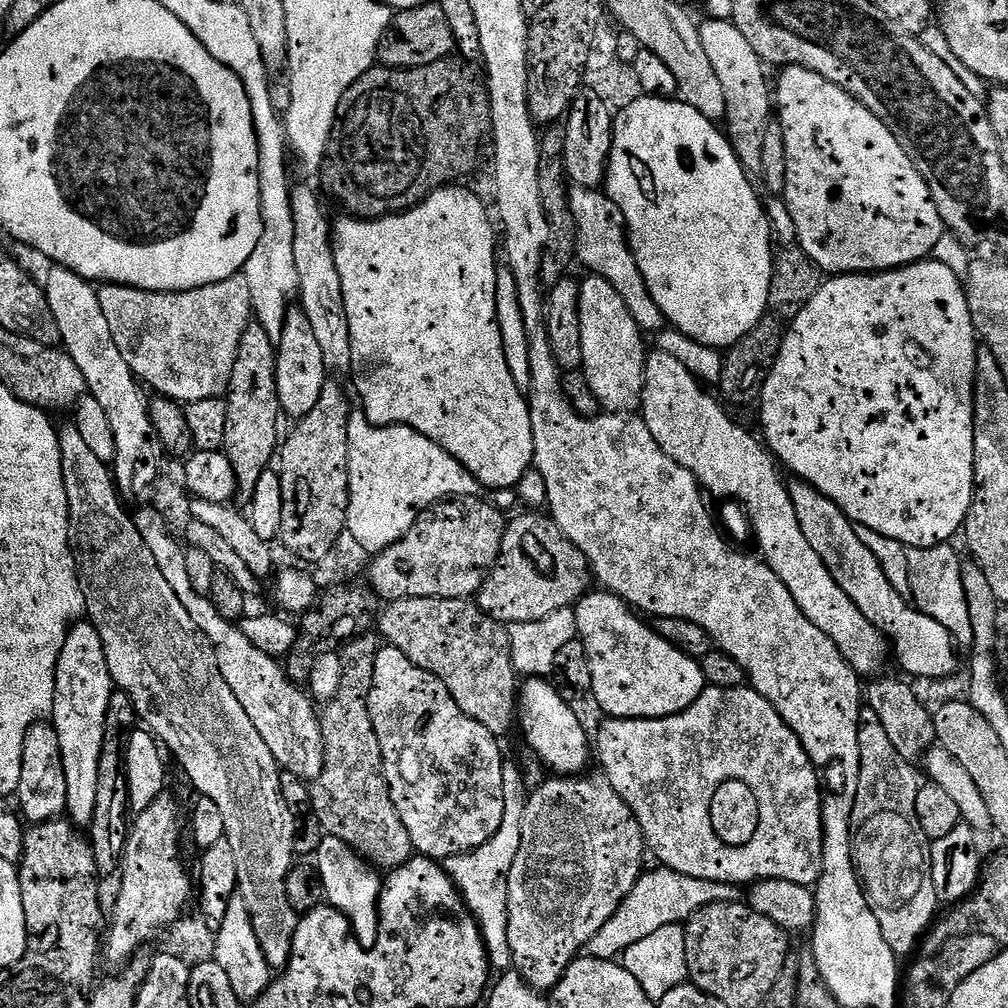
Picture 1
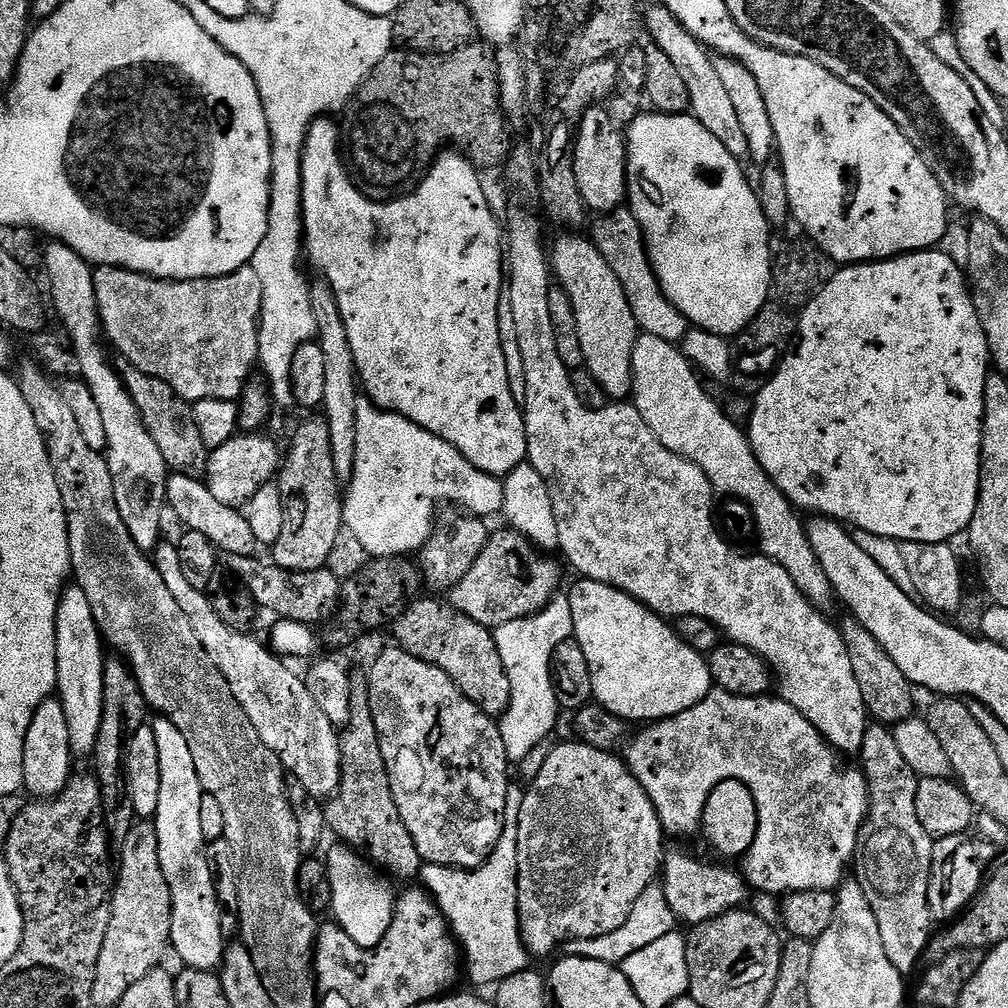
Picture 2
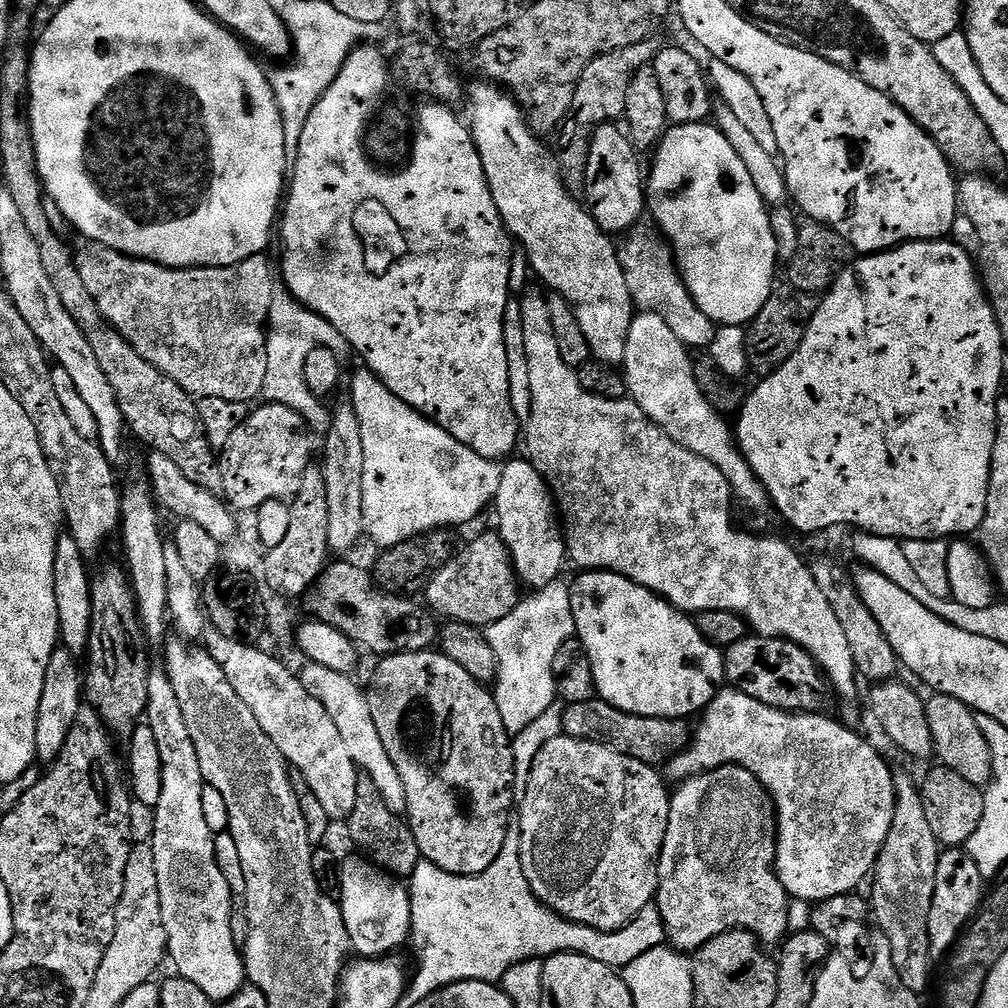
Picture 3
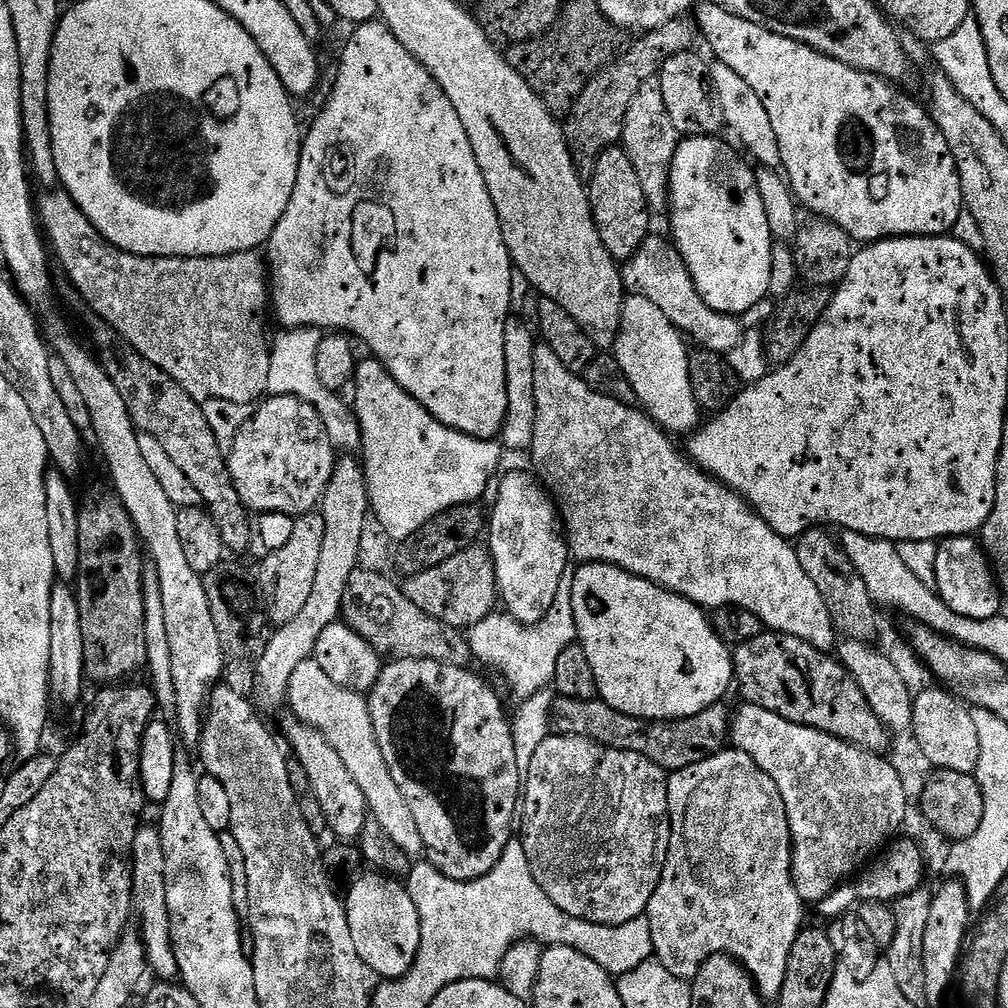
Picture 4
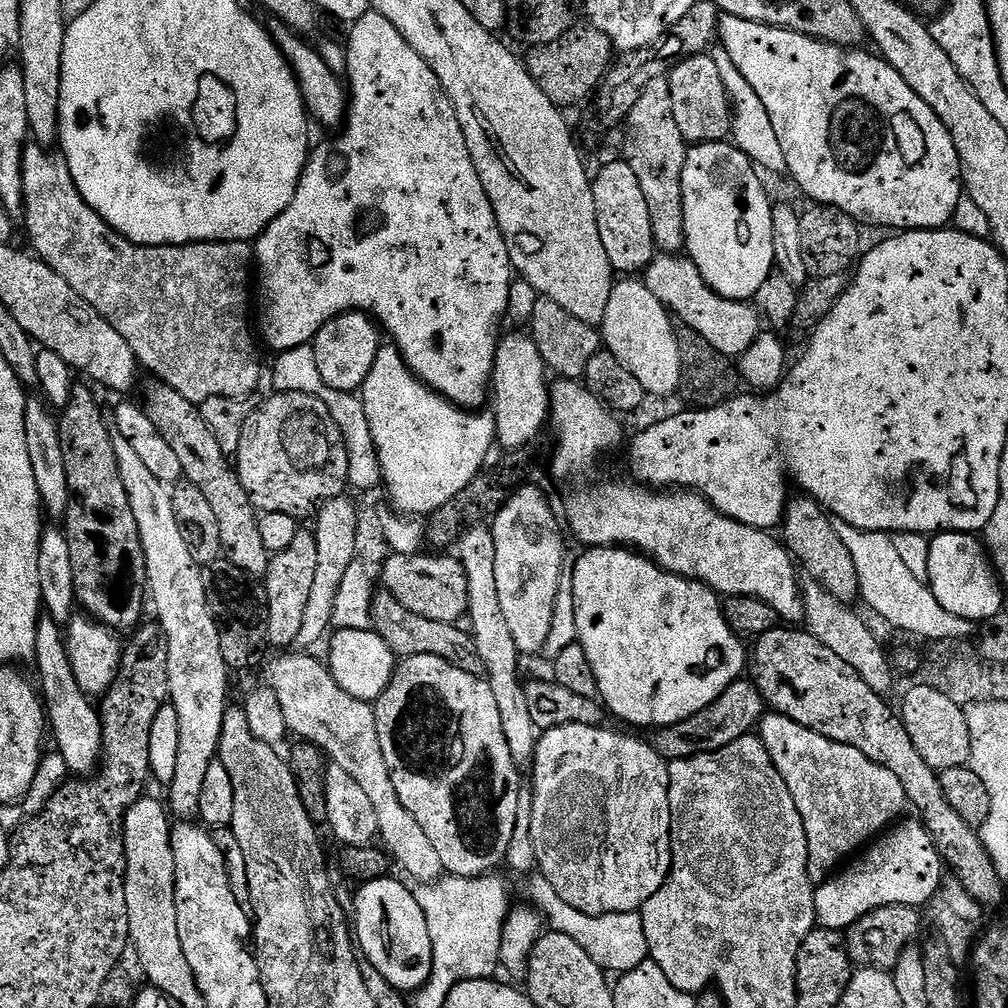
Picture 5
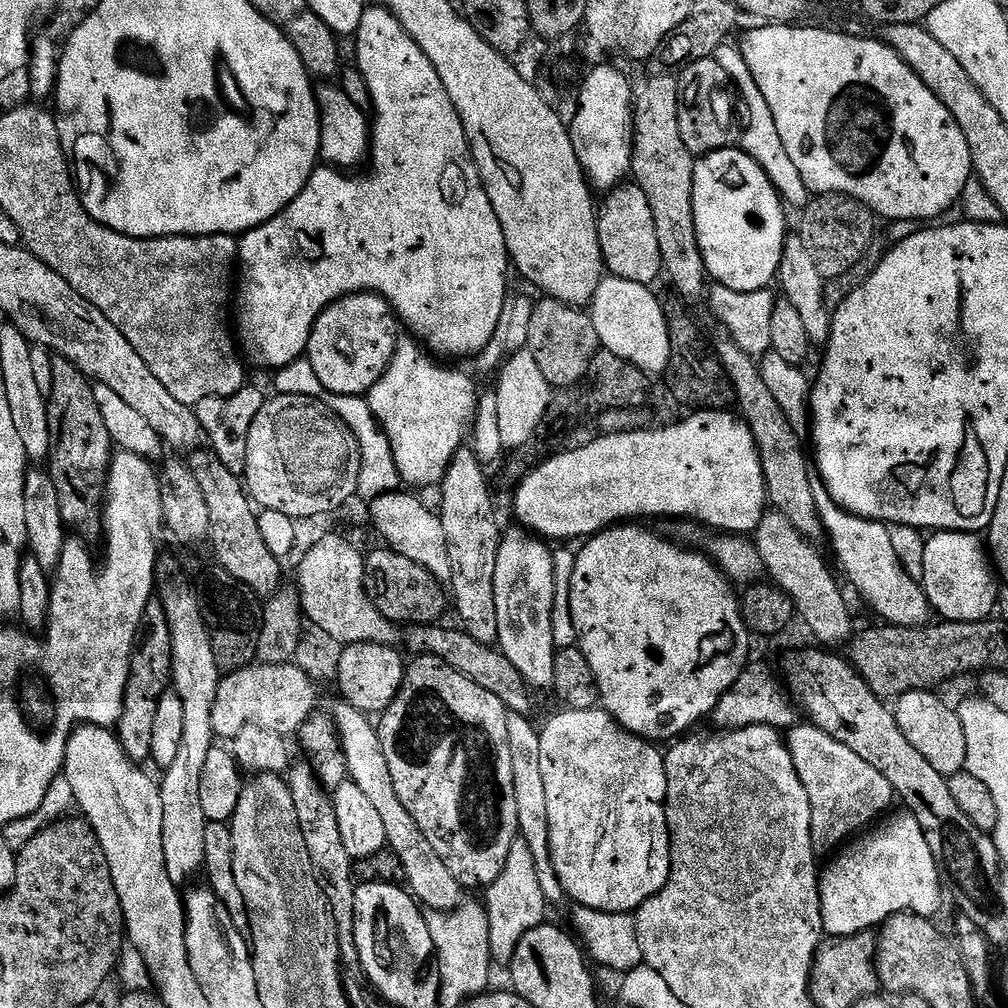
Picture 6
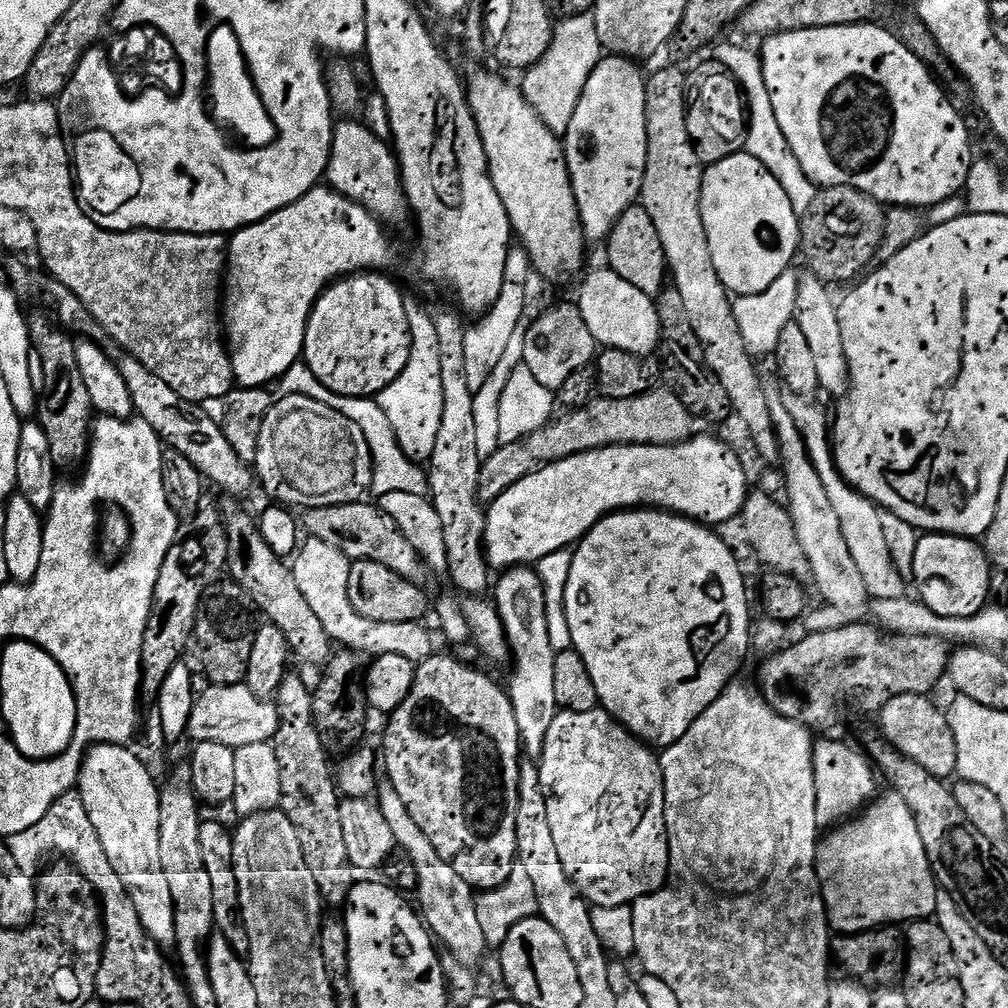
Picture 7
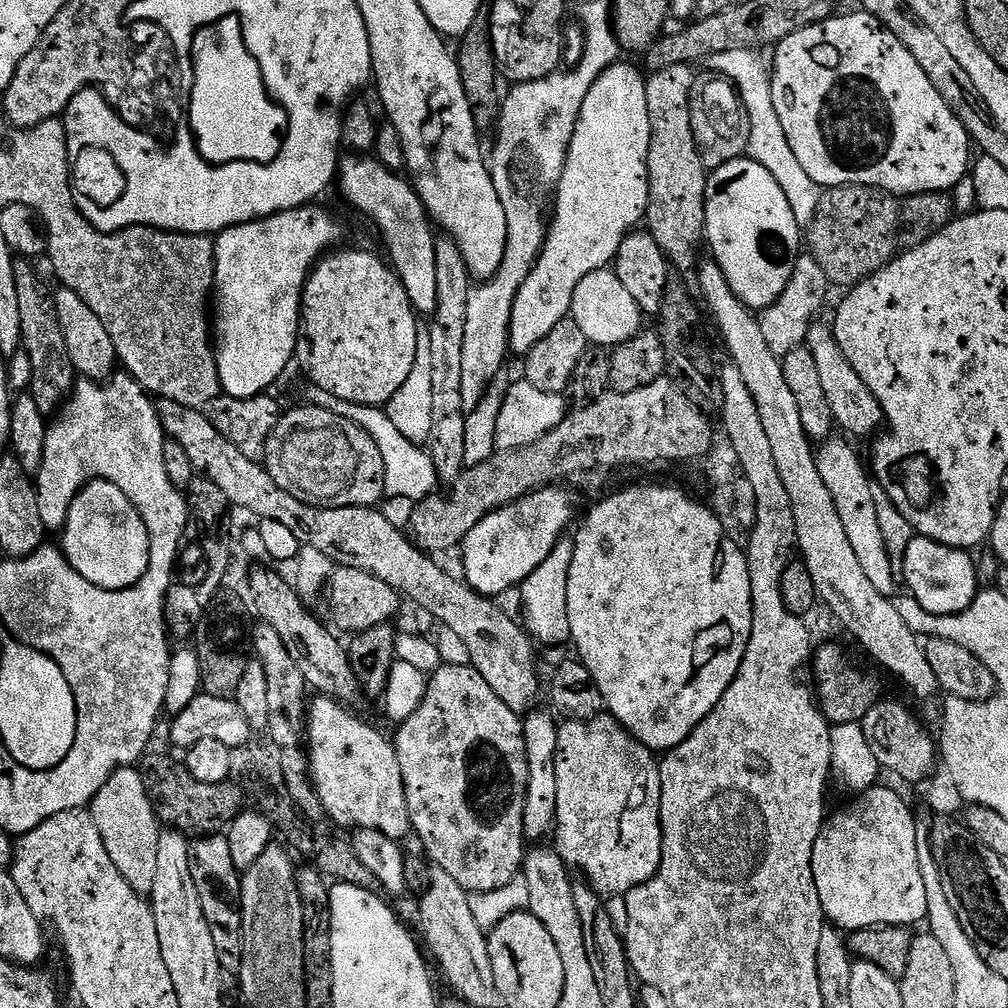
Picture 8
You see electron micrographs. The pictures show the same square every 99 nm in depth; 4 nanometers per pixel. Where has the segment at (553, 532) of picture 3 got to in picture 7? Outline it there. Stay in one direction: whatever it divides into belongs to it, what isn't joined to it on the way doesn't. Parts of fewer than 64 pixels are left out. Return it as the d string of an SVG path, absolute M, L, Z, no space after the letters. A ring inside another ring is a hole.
M532 566L511 568L501 576L504 577L494 584L494 603L507 630L508 644L512 647L511 663L516 663L512 685L507 685L506 691L514 706L514 716L518 718L523 747L527 751L529 748L534 752L532 754L540 754L558 711L554 698L556 651L554 646L550 646L550 630L546 624L544 584L540 581L539 571Z

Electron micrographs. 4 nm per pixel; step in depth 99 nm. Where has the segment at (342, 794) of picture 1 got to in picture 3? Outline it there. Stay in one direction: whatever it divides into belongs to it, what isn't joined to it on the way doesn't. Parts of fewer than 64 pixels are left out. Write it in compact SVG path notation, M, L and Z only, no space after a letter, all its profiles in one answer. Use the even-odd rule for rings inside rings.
M362 778L358 782L358 796L354 802L352 815L346 821L348 832L357 844L359 851L371 860L378 868L383 868L390 876L411 878L418 862L422 858L414 842L412 829L399 815L393 814L384 807L380 795L371 780Z

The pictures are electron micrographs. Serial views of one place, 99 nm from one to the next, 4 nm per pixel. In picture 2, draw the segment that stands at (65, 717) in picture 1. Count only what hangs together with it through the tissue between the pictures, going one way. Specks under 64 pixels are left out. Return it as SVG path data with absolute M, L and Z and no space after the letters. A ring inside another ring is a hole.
M68 586L60 597L60 614L56 618L56 657L58 674L56 692L70 726L70 746L73 757L91 757L96 750L98 726L102 726L102 682L106 641L96 625L94 610L86 602L86 594L77 586Z

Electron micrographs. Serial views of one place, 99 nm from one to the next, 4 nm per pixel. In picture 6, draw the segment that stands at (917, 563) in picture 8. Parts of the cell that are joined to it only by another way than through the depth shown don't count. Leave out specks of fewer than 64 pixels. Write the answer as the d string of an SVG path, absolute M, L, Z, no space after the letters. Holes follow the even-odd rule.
M937 531L925 544L921 585L937 615L949 623L991 617L996 608L998 586L994 584L996 576L981 537L968 532Z

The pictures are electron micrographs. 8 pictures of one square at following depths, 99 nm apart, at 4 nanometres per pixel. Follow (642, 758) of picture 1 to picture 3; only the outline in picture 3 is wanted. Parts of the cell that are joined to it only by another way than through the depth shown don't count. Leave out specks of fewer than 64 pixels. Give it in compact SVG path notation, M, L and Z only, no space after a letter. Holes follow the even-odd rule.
M731 686L721 687L715 698L708 703L708 707L699 713L695 721L694 731L688 741L688 747L682 748L677 756L673 756L666 765L666 776L669 781L683 782L691 776L697 776L703 772L709 772L715 768L721 768L727 764L737 764L740 768L750 770L762 782L762 786L772 796L772 803L776 805L776 866L775 874L779 887L788 891L789 897L796 900L812 900L819 902L829 900L835 896L847 896L855 893L860 883L869 879L870 873L876 867L876 856L880 848L886 842L886 834L890 830L890 822L894 818L894 806L896 805L896 781L894 772L888 769L888 764L876 753L872 744L867 744L856 732L851 732L844 724L831 720L828 714L814 712L783 712L777 708L766 706Z

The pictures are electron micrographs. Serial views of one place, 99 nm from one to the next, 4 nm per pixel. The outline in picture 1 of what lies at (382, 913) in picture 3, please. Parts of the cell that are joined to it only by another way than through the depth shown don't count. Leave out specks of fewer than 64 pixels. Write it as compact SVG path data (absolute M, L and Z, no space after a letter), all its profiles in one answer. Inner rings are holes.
M325 835L323 842L314 853L314 867L324 888L324 900L331 907L344 913L344 917L352 925L352 935L363 948L373 948L380 929L381 873L353 848L346 846L342 838L334 838L330 835Z

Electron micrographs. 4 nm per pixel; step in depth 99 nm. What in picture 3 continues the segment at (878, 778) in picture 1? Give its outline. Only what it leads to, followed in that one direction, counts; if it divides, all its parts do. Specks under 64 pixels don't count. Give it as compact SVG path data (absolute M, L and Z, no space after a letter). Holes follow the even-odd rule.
M897 775L896 805L894 818L890 822L890 830L886 834L886 842L876 856L876 867L870 876L872 896L870 895L870 912L882 935L890 942L892 965L909 990L924 994L928 988L928 962L930 963L927 922L930 920L931 904L935 896L935 871L938 870L942 845L934 838L934 830L930 830L930 822L926 822L926 810L922 810L920 789L917 781L908 776Z

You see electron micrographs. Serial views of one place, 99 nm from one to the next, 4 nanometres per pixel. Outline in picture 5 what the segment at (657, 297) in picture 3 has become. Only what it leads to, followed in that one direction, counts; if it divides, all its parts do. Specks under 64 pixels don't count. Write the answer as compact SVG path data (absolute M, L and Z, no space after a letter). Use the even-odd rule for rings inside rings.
M656 254L642 272L642 282L683 327L694 330L724 356L738 358L754 346L762 331L762 316L751 303L722 298L684 254Z

